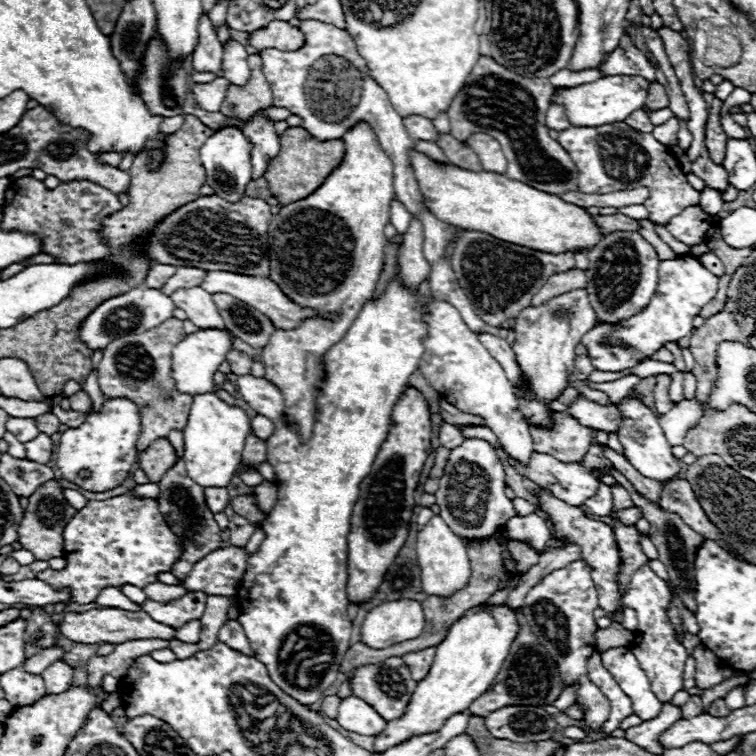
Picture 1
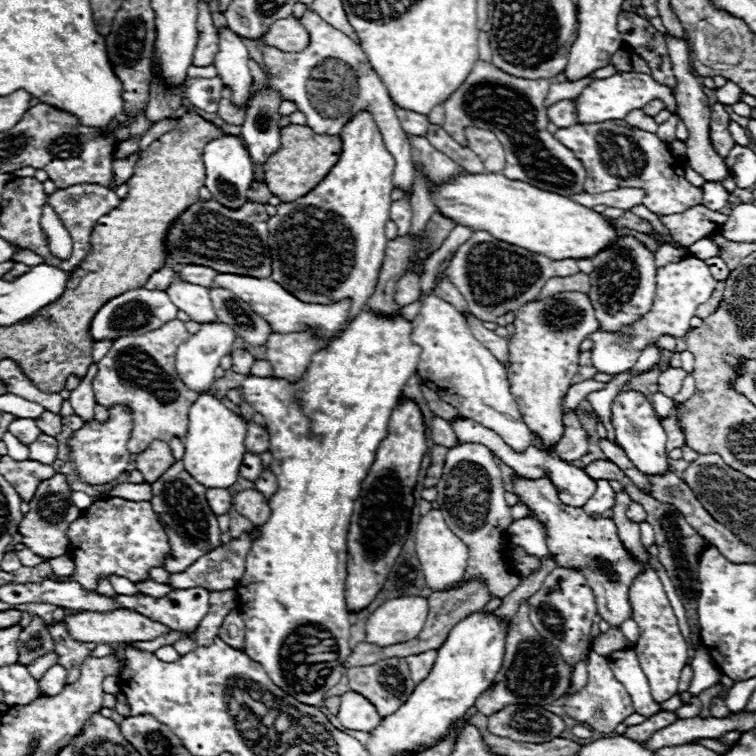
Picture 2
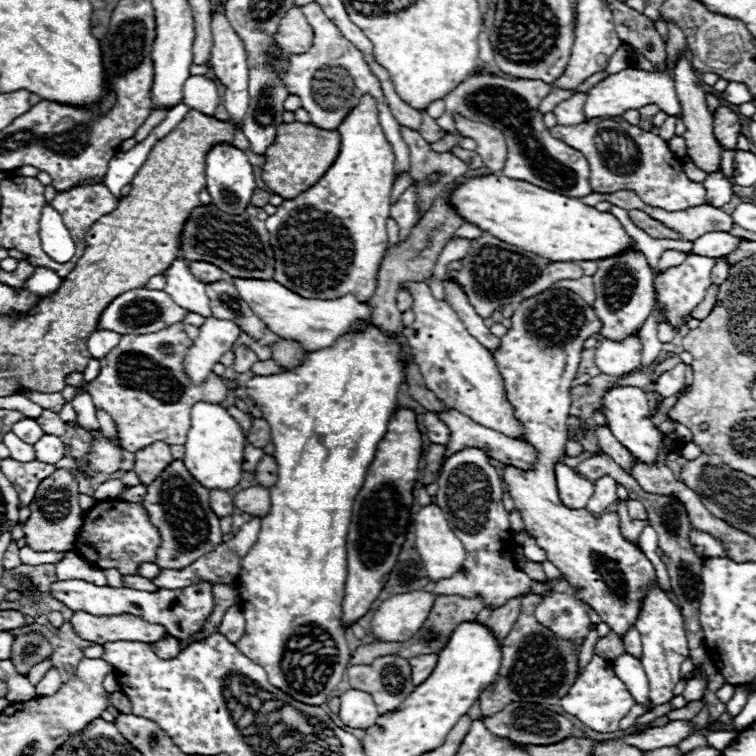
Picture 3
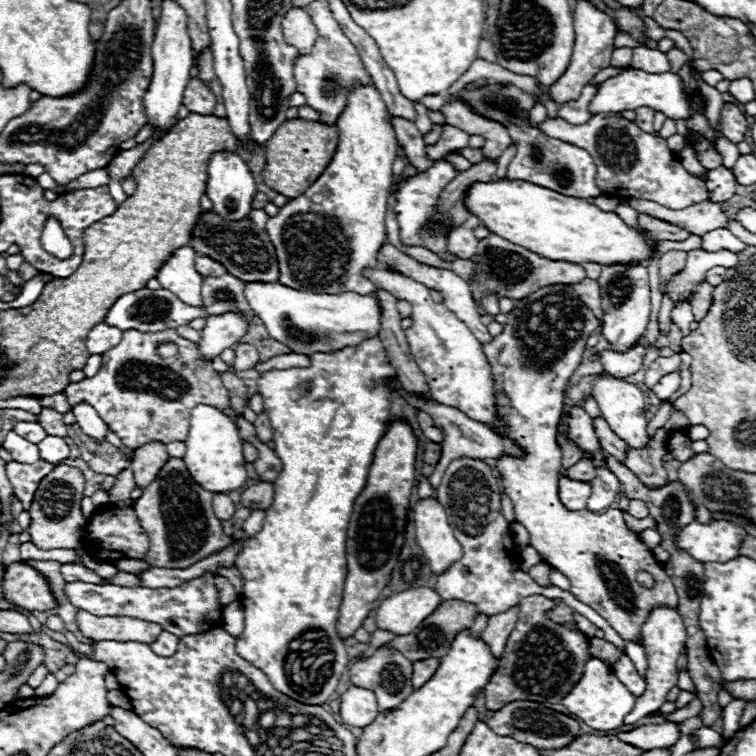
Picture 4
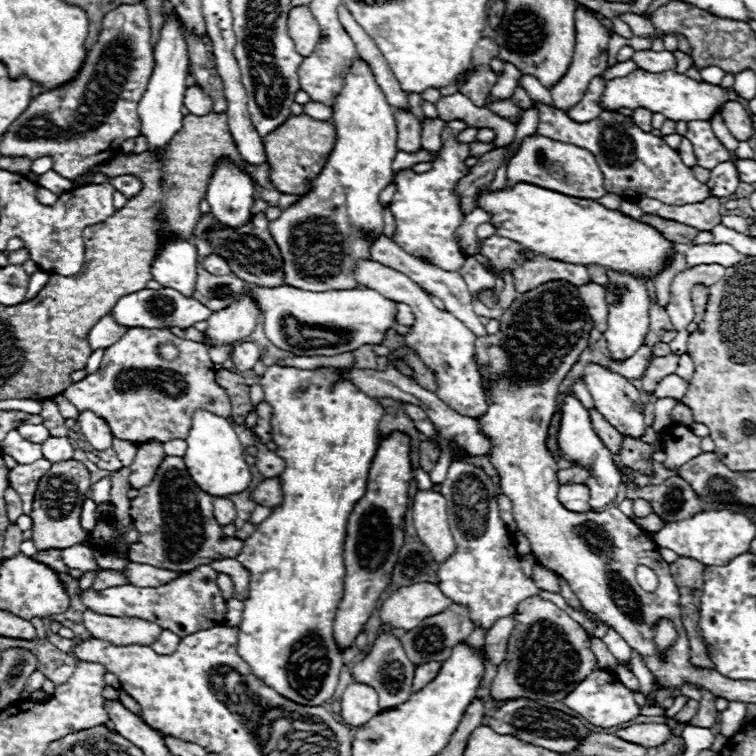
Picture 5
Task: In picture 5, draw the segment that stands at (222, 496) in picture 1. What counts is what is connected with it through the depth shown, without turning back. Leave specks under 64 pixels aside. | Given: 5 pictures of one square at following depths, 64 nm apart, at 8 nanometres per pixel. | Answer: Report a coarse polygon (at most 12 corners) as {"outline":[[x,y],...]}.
{"outline":[[214,498],[218,524],[230,524],[236,508],[230,498]]}

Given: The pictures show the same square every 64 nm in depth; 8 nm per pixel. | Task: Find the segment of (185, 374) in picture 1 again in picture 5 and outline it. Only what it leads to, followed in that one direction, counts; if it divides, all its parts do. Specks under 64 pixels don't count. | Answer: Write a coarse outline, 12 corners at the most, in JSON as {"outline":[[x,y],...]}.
{"outline":[[242,300],[214,312],[204,338],[212,346],[246,338],[260,310]]}

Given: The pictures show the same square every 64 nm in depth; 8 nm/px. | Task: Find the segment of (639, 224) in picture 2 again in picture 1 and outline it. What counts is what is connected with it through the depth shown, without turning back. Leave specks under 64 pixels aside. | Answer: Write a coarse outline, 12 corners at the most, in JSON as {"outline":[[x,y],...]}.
{"outline":[[594,216],[602,232],[638,230],[636,220],[622,216]]}

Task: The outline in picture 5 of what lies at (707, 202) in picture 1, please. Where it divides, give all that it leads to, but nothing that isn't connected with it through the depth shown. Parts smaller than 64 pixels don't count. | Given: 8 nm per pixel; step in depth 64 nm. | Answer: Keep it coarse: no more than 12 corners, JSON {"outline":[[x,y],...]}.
{"outline":[[724,162],[710,170],[712,196],[728,198],[736,192],[736,166]]}

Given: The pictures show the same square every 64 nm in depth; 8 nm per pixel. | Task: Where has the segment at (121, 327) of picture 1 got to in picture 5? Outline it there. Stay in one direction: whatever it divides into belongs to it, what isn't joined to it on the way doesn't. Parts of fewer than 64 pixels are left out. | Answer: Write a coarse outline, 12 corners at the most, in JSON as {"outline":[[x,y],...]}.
{"outline":[[172,288],[122,296],[110,312],[128,328],[188,328],[212,310]]}

